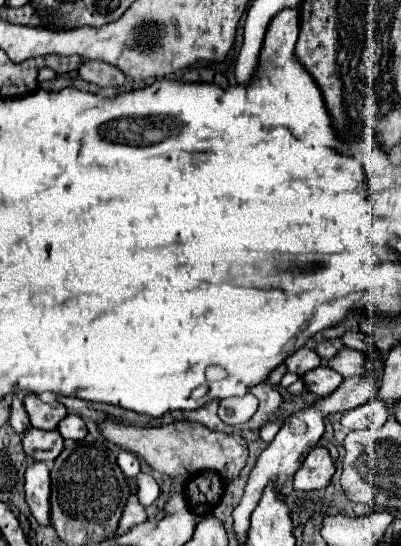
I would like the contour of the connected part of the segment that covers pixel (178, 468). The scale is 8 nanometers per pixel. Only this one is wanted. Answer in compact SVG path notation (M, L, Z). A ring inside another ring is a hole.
M117 422L99 424L103 436L113 444L141 456L153 470L171 478L189 478L205 470L215 470L223 482L233 482L247 462L247 444L241 434L213 432L197 422L171 422L159 428L137 428Z

